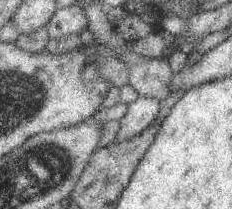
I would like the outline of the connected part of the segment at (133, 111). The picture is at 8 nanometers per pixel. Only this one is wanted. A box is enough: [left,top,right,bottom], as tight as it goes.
[115,96,160,143]

